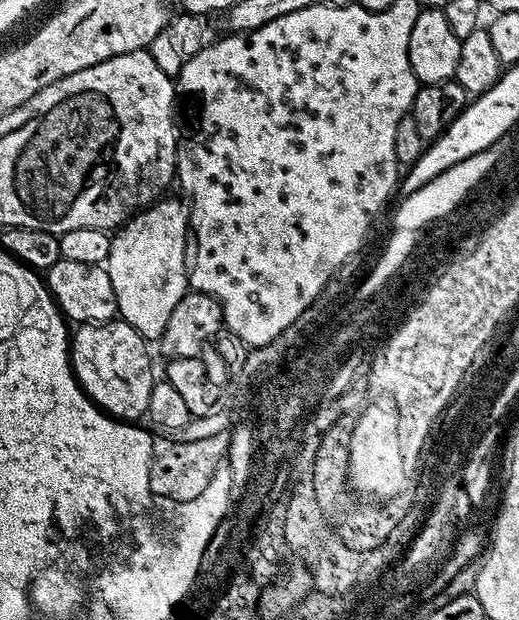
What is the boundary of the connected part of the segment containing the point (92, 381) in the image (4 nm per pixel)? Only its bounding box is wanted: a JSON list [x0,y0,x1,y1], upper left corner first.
[71,321,155,421]

